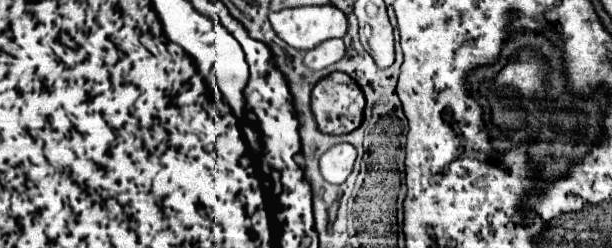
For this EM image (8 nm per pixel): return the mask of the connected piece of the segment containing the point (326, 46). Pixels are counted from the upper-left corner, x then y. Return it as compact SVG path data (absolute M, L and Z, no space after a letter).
M342 38L326 40L324 44L318 44L316 48L304 52L304 64L312 70L322 70L334 62L338 62L344 56L344 42Z

